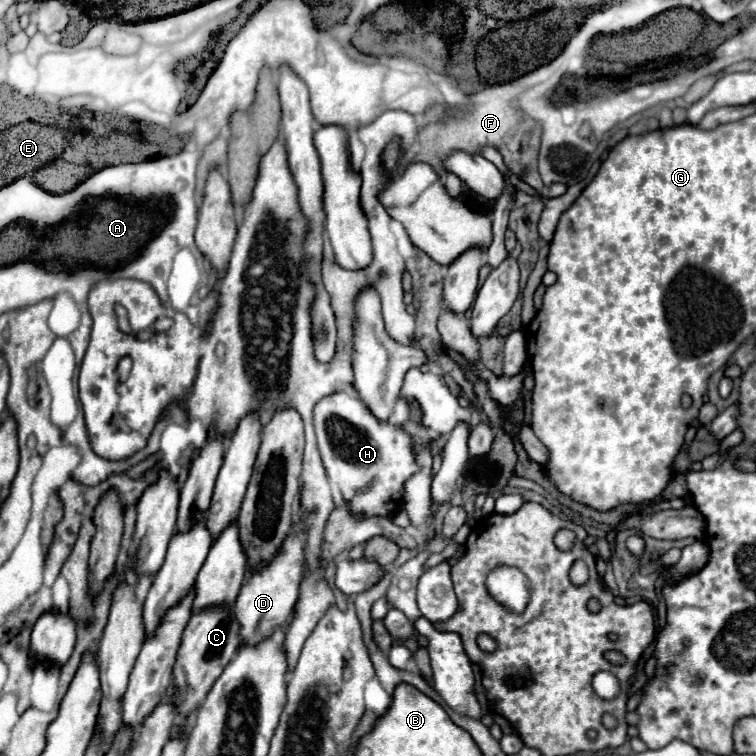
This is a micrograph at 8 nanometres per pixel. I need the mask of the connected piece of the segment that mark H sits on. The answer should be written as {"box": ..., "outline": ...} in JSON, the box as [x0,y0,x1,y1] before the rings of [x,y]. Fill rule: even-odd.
{"box":[314,392,416,516],"outline":[[[346,392],[330,394],[316,404],[314,428],[326,474],[340,490],[352,516],[394,516],[404,504],[404,480],[416,472],[412,436],[396,424],[376,420],[360,398]]]}

